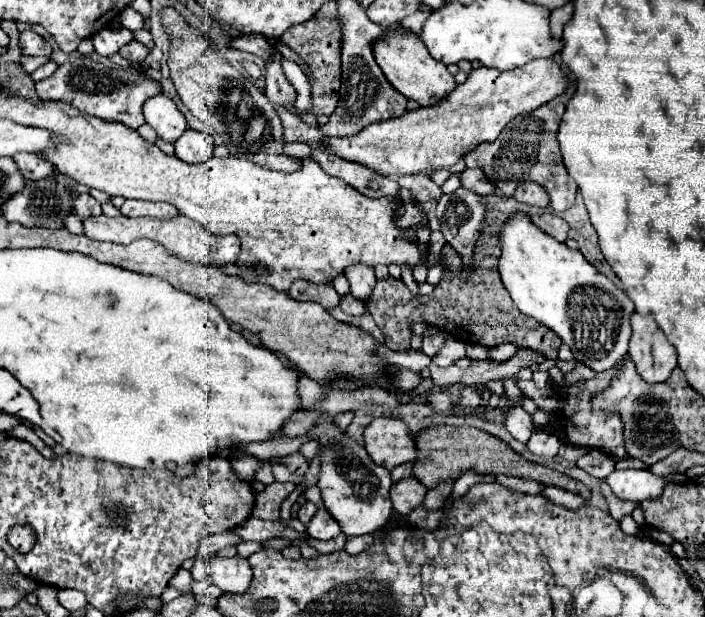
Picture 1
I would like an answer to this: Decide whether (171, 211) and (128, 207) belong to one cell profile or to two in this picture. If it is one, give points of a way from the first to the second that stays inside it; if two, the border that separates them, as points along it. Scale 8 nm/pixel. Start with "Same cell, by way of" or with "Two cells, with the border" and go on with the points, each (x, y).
Same cell, by way of (163, 212), (135, 204)

